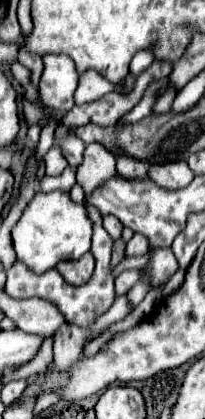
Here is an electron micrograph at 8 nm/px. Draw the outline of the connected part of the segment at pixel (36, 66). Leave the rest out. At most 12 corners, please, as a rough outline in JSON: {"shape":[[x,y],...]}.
{"shape":[[20,50],[18,62],[30,70],[30,84],[38,88],[42,58]]}

